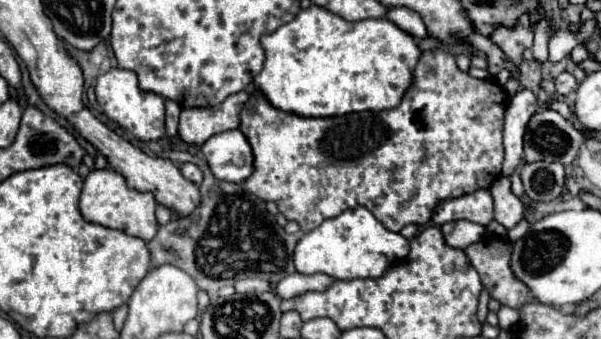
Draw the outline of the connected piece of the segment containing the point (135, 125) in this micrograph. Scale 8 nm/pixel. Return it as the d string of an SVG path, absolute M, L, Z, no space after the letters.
M112 68L96 80L96 98L104 114L118 126L130 130L138 140L160 140L166 134L164 126L164 98L152 92L142 92L138 88L138 78L130 70Z

